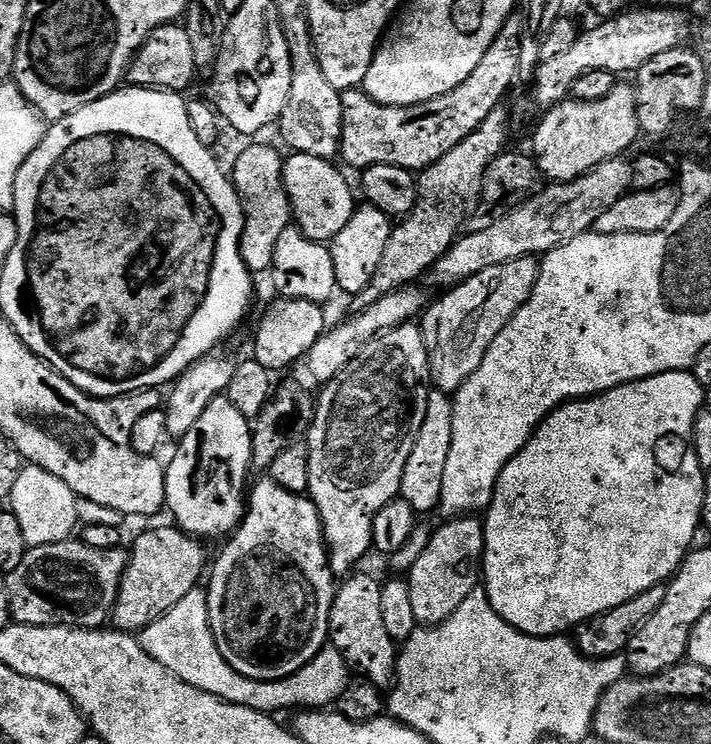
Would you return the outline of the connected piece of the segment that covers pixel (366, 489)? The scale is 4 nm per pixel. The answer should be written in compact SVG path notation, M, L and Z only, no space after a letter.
M409 322L400 328L383 332L345 372L323 385L316 403L316 419L308 431L306 443L310 458L310 486L307 495L315 504L324 528L324 542L328 549L328 564L336 578L347 578L357 571L360 559L373 551L372 527L376 515L400 494L402 470L406 458L414 450L416 435L422 418L426 418L426 402L430 391L432 371L428 365L428 351L423 331Z

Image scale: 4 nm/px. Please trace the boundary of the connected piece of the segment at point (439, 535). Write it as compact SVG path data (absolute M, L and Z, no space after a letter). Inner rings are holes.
M475 515L457 516L443 521L445 524L433 531L422 558L406 573L410 586L410 602L414 605L417 625L445 624L456 613L458 606L470 598L475 588L482 584L484 563L484 521Z

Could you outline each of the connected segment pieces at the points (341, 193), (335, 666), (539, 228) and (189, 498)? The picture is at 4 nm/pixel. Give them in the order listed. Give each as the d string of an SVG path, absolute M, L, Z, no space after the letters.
M301 152L289 155L284 161L284 188L288 192L295 223L312 240L330 242L342 234L342 230L346 230L346 222L350 222L358 207L358 200L352 197L347 178L336 166L331 160L314 158Z
M196 587L164 616L159 624L146 626L139 633L140 644L166 670L170 670L182 682L202 690L206 694L214 694L231 704L246 706L250 710L258 710L269 714L280 714L287 708L291 710L324 710L329 707L328 695L332 692L332 672L349 671L349 666L342 654L331 646L324 647L302 670L290 674L281 680L255 680L246 678L246 674L238 674L226 658L222 658L222 650L218 650L216 639L210 626L208 613L208 593L203 587Z
M616 157L612 160L599 163L594 170L587 172L570 183L553 183L547 185L516 208L494 222L493 226L486 230L470 232L459 237L453 244L450 251L436 263L434 274L444 280L459 282L472 276L477 276L482 270L489 269L491 266L504 265L508 261L516 261L520 257L543 256L552 249L564 245L568 241L582 235L586 231L591 231L601 216L614 202L621 199L624 193L631 187L631 169L624 160Z
M227 395L217 396L214 402L198 418L194 430L186 437L186 442L179 445L176 457L166 468L164 481L166 482L166 508L175 523L189 536L216 540L219 536L231 537L232 533L240 527L246 511L246 485L249 483L248 472L252 468L252 430L253 425L234 410L234 406L228 401Z

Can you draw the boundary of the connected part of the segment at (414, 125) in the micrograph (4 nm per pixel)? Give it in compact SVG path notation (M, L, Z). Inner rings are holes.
M523 15L508 16L490 50L482 54L482 62L478 62L474 74L438 98L410 106L390 106L374 102L363 90L343 93L344 125L340 135L339 159L344 159L357 170L370 166L398 166L419 174L438 162L438 158L450 154L462 138L470 138L470 134L486 122L492 111L505 103L504 95L511 90L512 83L517 83L523 29Z

